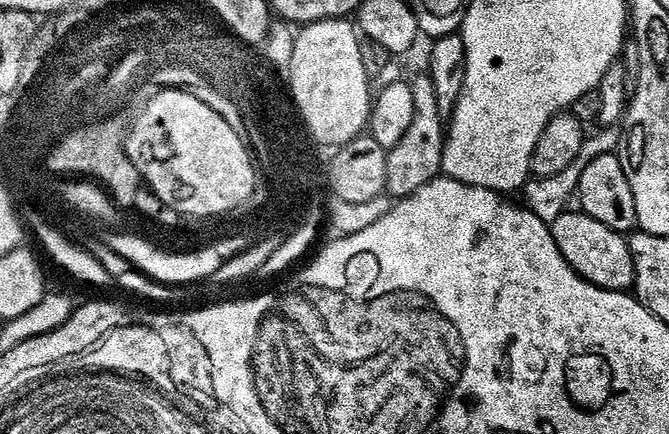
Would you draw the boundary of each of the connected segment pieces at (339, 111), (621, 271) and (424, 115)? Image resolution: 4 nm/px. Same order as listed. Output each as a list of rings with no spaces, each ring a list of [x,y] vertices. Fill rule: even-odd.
[[[351,19],[323,20],[299,29],[295,37],[296,45],[290,60],[290,70],[286,77],[287,91],[300,101],[300,107],[308,118],[316,136],[324,141],[349,141],[356,139],[368,127],[368,116],[372,113],[373,89],[368,89],[370,78],[366,66],[362,66],[361,37]]]
[[[583,210],[563,212],[550,227],[562,258],[583,280],[607,292],[628,292],[635,285],[634,258],[625,233],[602,226],[602,222],[590,218]]]
[[[424,74],[411,81],[414,94],[414,122],[410,122],[410,130],[406,130],[402,142],[398,146],[387,149],[386,180],[384,187],[387,195],[393,198],[412,196],[422,186],[437,179],[442,172],[444,157],[444,141],[446,139],[446,120],[438,110],[438,97],[434,95],[434,82],[431,75]]]

